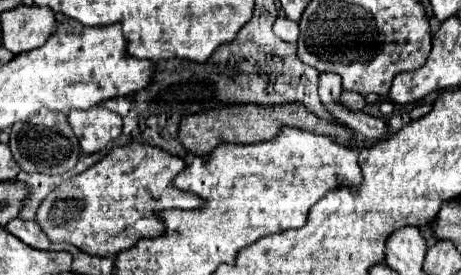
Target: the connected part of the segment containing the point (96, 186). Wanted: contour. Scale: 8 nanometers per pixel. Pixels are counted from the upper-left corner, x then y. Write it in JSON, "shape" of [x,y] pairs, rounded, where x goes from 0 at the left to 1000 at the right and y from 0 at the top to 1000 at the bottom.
{"shape":[[[312,516],[247,531],[217,589],[108,698],[82,756],[78,807],[113,880],[152,880],[200,931],[252,931],[304,865],[356,851],[356,800],[347,793],[356,764],[443,749],[425,705],[373,676],[399,611],[403,589],[390,567]]]}

